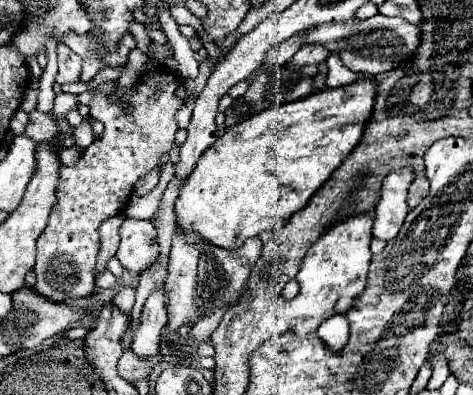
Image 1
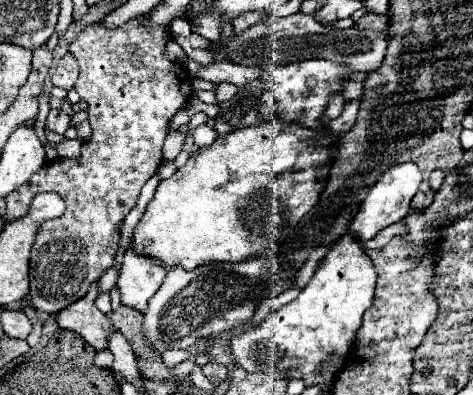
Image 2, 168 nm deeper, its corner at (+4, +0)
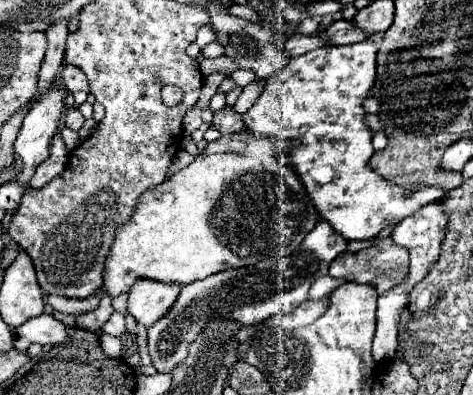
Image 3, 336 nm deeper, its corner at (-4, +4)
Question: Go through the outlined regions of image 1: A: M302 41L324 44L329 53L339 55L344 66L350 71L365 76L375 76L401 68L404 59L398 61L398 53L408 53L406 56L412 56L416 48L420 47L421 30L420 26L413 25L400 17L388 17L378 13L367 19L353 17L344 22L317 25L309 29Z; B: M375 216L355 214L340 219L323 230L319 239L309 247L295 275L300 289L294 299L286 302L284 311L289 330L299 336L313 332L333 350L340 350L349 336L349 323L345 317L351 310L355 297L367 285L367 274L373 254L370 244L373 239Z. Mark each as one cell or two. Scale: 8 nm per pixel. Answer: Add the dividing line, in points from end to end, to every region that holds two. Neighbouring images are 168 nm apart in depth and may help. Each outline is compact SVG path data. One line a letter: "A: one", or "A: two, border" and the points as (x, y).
A: one
B: two, border (344, 314), (341, 312), (330, 314), (314, 331)

